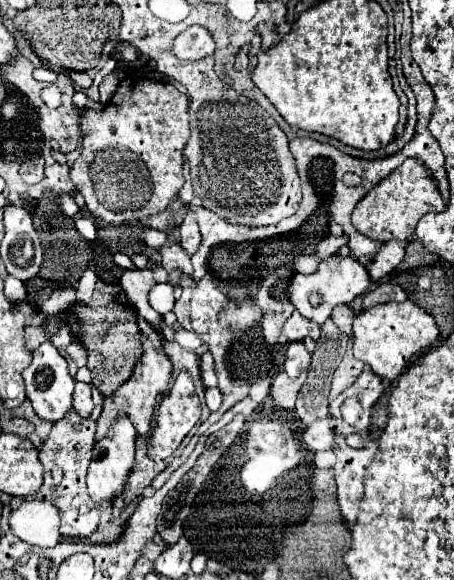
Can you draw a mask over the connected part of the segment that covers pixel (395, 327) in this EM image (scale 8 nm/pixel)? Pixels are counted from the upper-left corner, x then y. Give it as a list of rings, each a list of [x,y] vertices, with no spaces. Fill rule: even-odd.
[[[412,301],[404,303],[384,303],[362,311],[352,325],[352,351],[354,357],[366,363],[376,375],[394,381],[410,361],[410,357],[438,339],[438,327],[434,319]]]

